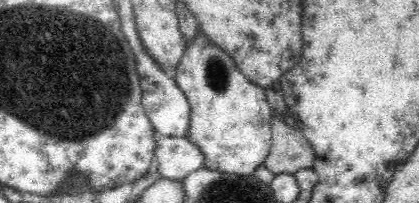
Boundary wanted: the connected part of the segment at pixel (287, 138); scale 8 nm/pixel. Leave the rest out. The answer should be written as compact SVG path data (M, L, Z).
M272 86L267 87L265 92L274 114L270 122L272 143L263 159L263 166L275 175L311 169L315 164L313 145L307 142L301 127L294 128L283 121L283 112L288 108L283 93L275 91Z

